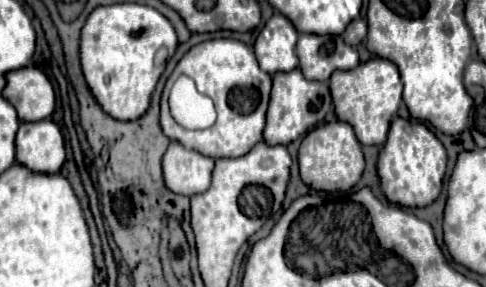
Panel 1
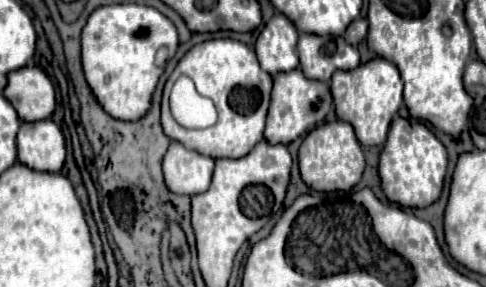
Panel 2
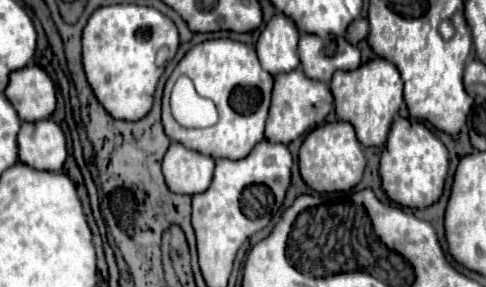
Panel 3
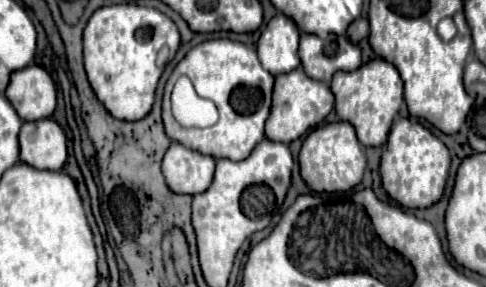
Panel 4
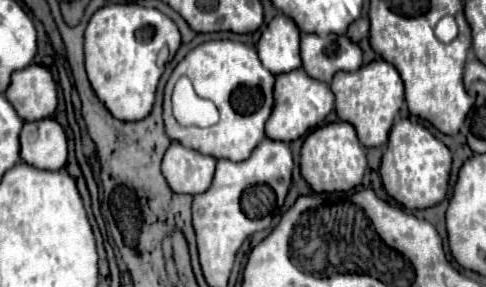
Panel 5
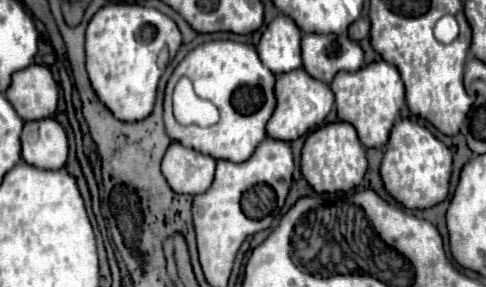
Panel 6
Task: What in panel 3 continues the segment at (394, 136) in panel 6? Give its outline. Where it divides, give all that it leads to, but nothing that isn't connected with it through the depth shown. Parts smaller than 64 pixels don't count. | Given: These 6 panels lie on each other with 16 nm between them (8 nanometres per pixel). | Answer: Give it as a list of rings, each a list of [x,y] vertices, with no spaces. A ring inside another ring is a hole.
[[[396,116],[392,122],[386,150],[380,156],[382,188],[390,200],[406,208],[428,208],[440,200],[448,176],[450,156],[446,146],[420,122]]]

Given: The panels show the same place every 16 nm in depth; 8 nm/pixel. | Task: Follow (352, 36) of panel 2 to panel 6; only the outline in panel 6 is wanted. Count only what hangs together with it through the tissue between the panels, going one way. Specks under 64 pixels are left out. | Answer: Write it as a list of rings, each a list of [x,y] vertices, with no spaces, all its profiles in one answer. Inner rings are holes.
[[[368,18],[356,20],[356,22],[348,28],[348,34],[350,34],[350,38],[352,38],[354,42],[364,40],[364,38],[370,34],[370,20],[368,20]]]

